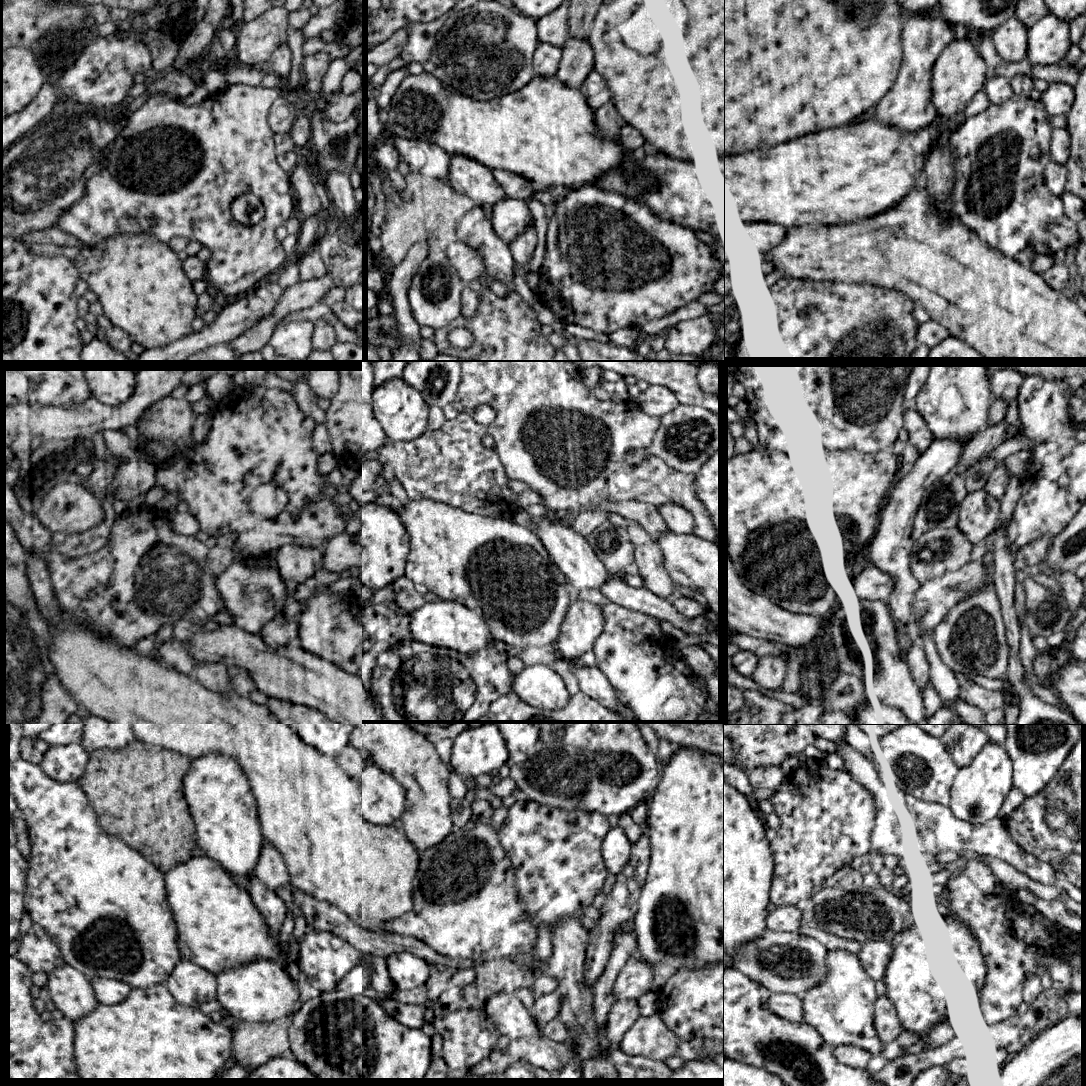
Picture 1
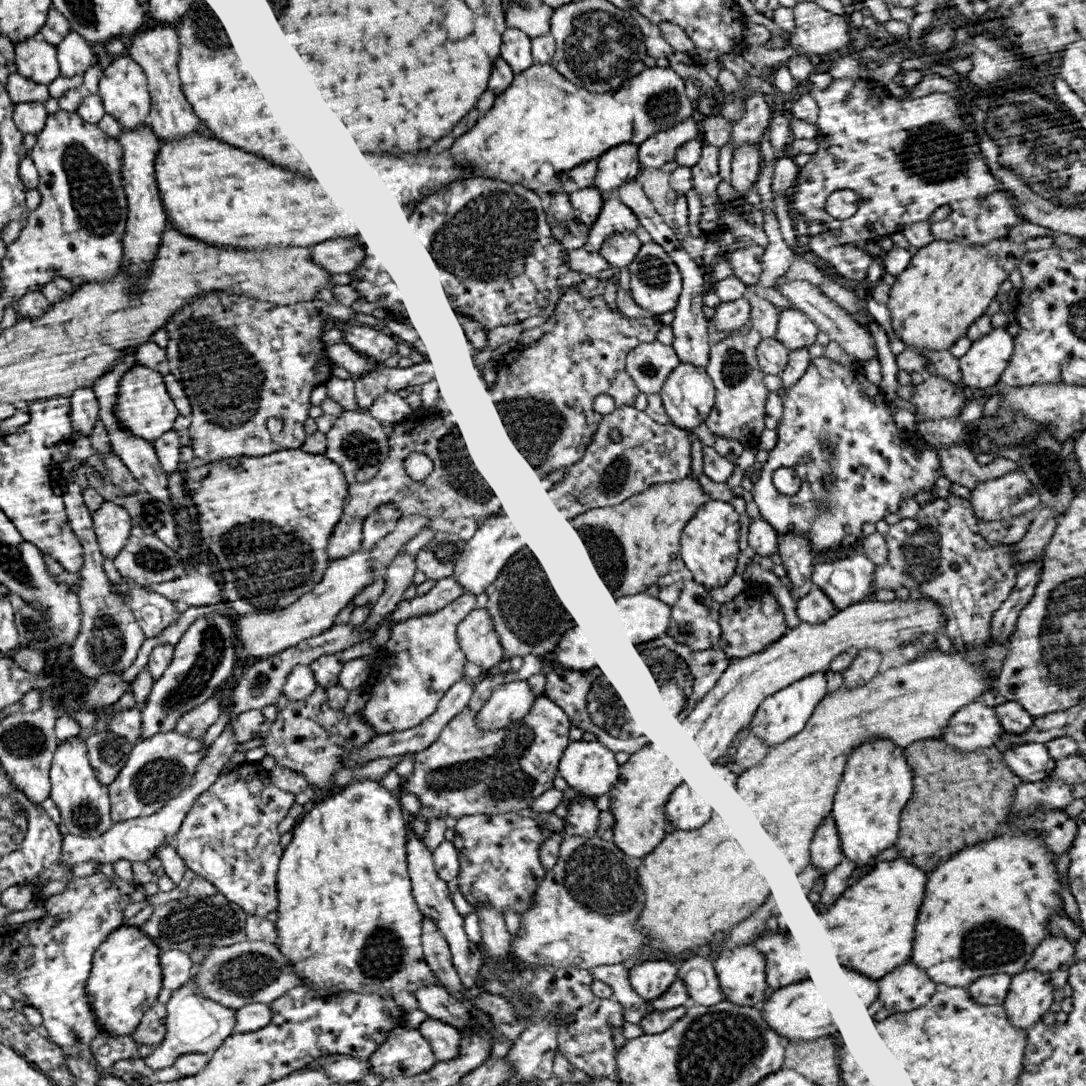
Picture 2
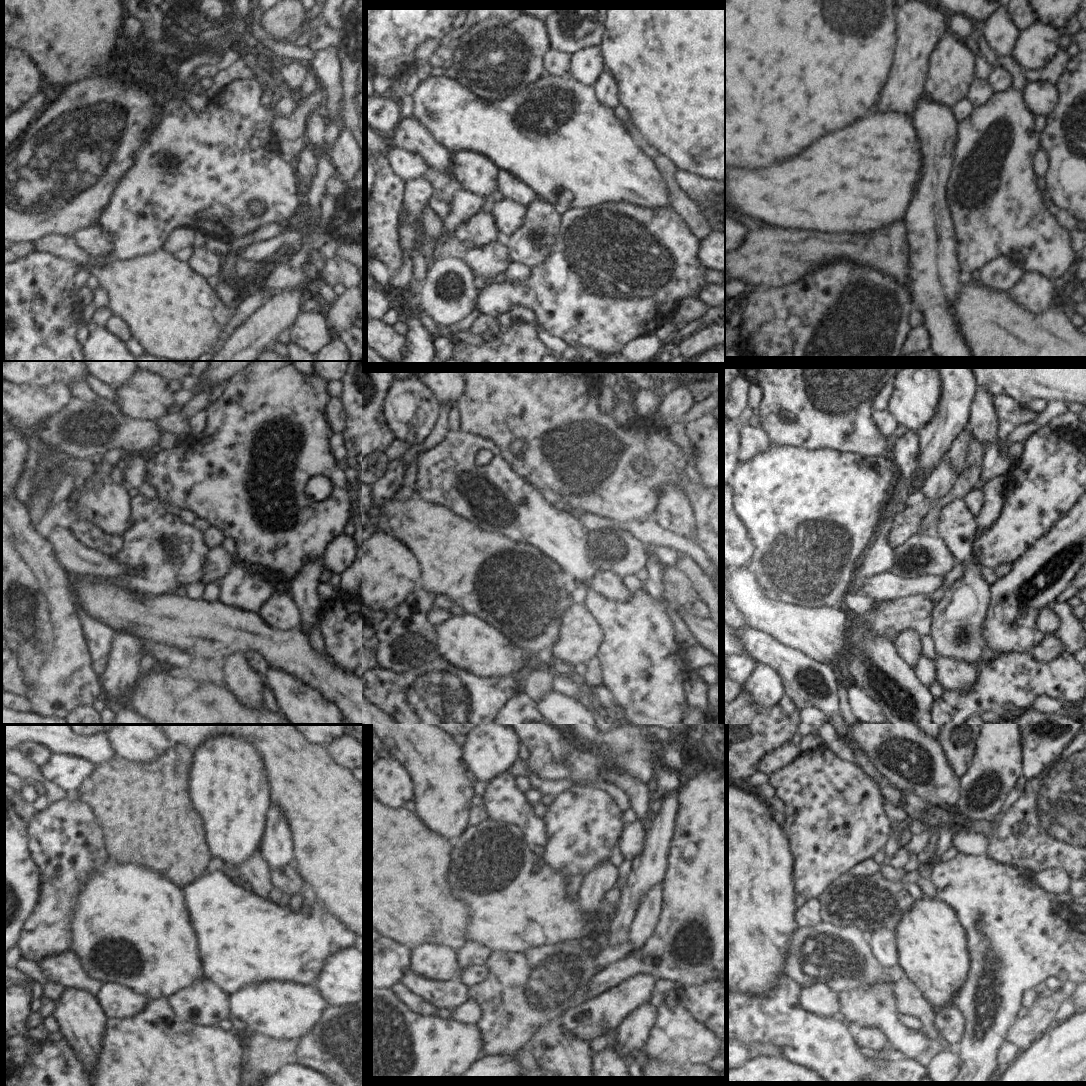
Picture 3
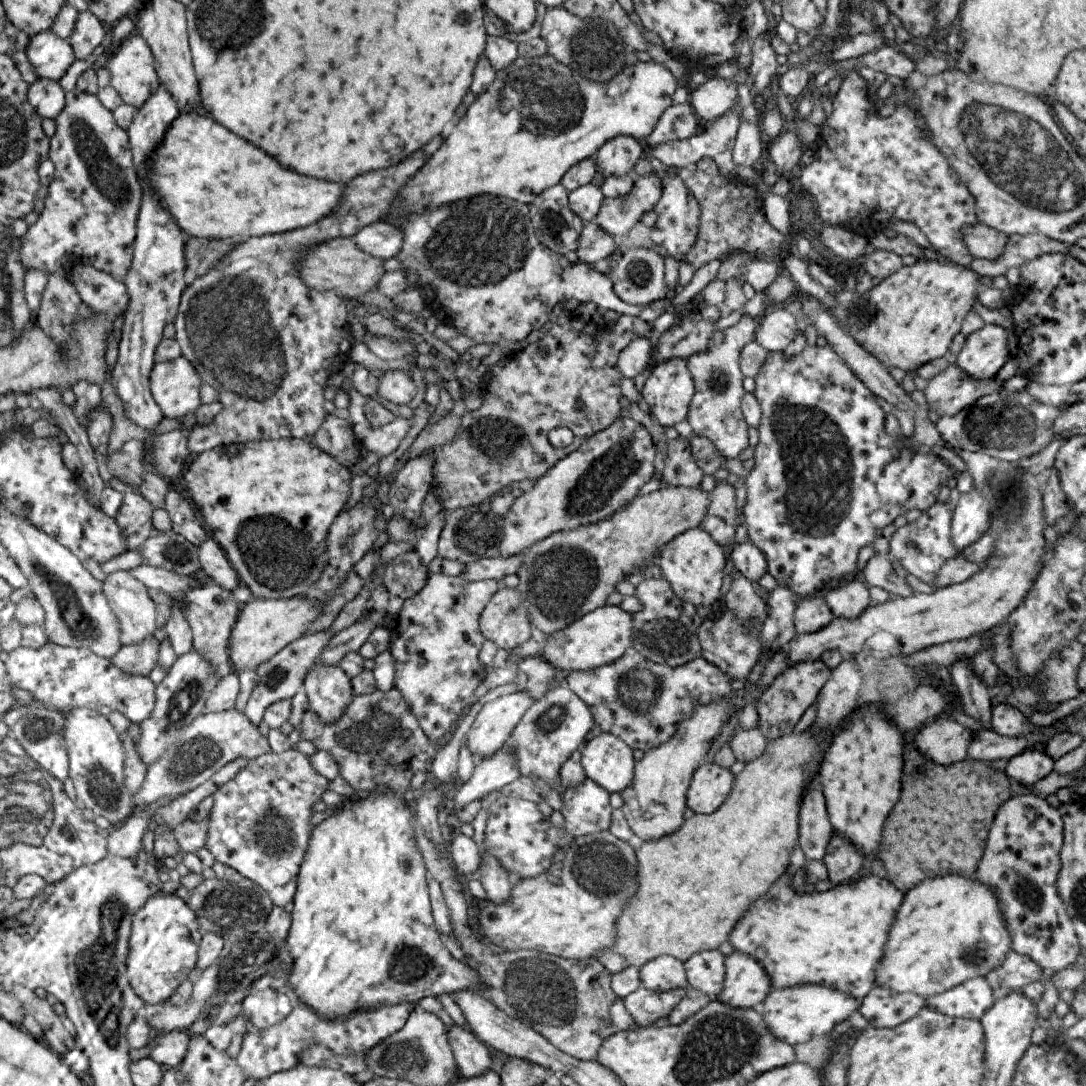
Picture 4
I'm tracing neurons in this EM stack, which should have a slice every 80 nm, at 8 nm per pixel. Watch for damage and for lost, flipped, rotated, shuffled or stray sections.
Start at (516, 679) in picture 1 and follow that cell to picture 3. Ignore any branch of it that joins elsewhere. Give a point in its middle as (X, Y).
(565, 713)

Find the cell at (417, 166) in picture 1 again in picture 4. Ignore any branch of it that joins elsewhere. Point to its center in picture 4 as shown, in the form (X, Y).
(676, 123)

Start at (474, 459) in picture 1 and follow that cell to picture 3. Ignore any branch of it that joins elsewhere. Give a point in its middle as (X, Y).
(493, 497)

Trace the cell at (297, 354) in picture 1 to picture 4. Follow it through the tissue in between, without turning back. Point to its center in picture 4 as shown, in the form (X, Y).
(779, 326)

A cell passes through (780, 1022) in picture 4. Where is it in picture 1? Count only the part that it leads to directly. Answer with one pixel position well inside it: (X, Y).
(262, 991)

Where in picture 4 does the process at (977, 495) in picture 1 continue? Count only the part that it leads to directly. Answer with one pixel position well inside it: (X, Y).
(134, 518)

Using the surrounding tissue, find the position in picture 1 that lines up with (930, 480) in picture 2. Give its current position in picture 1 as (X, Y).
(157, 497)

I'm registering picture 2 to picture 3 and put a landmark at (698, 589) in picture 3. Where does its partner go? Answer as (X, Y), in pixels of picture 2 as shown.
(365, 589)

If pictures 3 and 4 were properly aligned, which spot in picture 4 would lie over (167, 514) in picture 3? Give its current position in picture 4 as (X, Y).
(921, 515)

